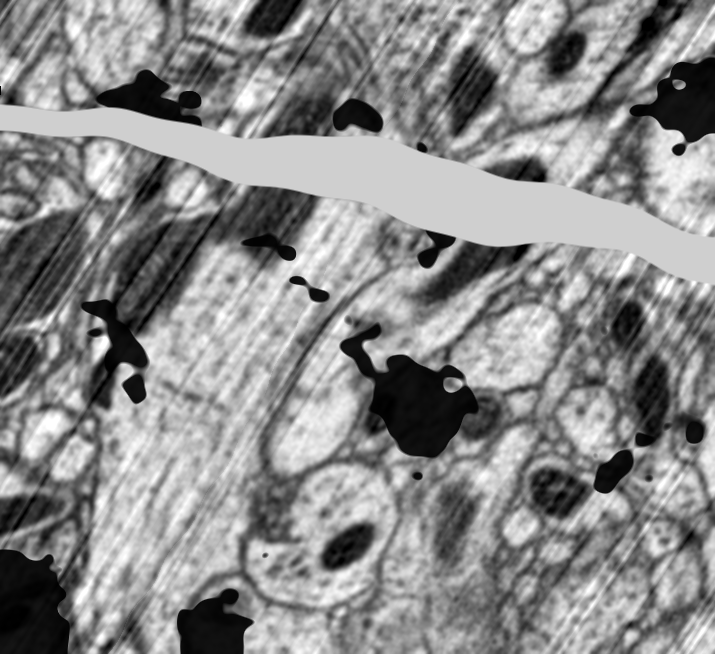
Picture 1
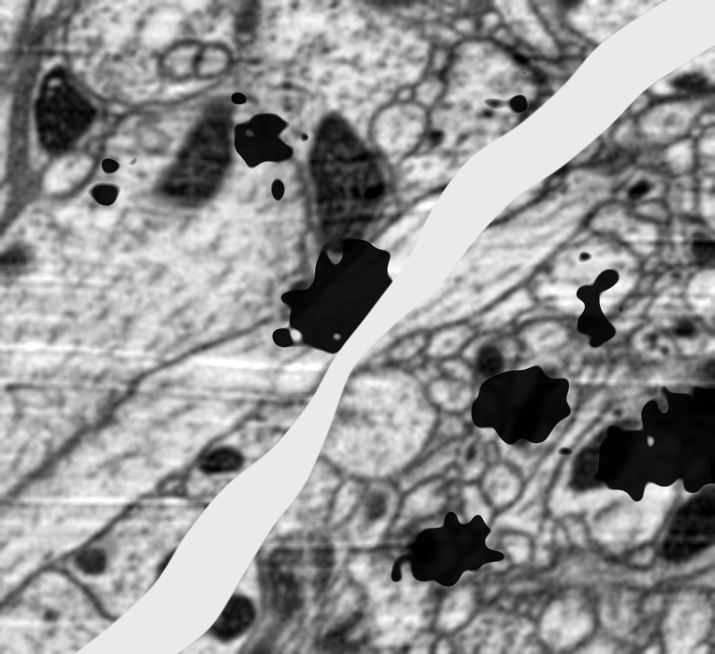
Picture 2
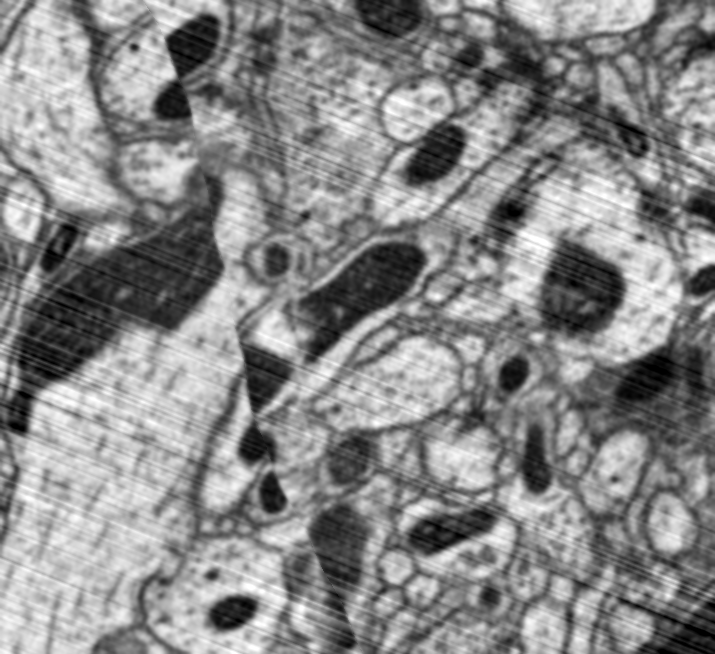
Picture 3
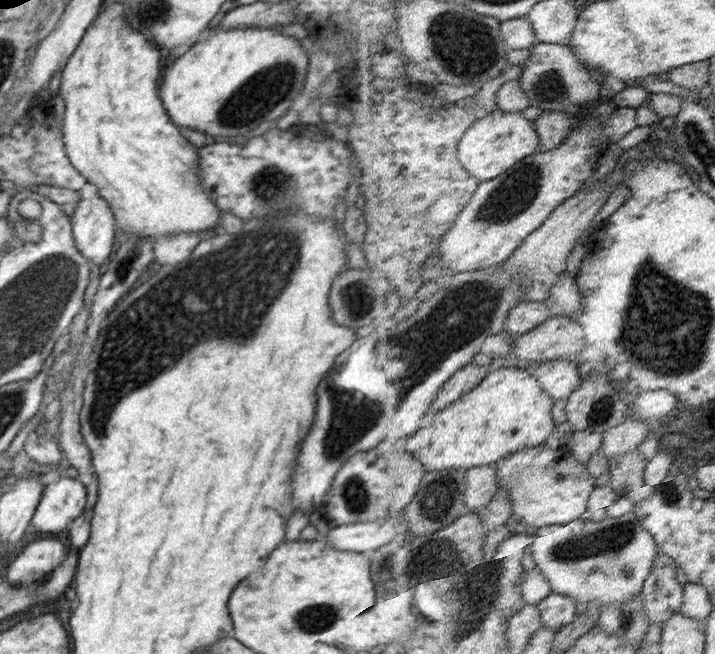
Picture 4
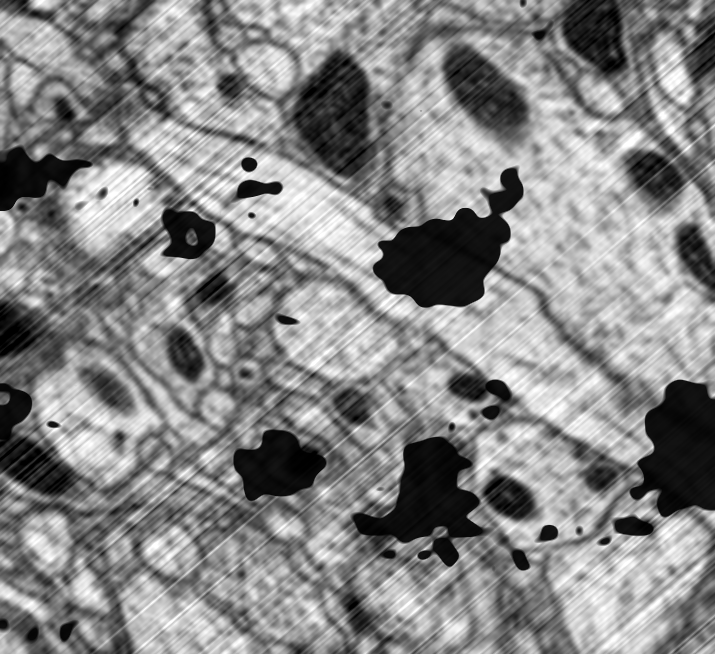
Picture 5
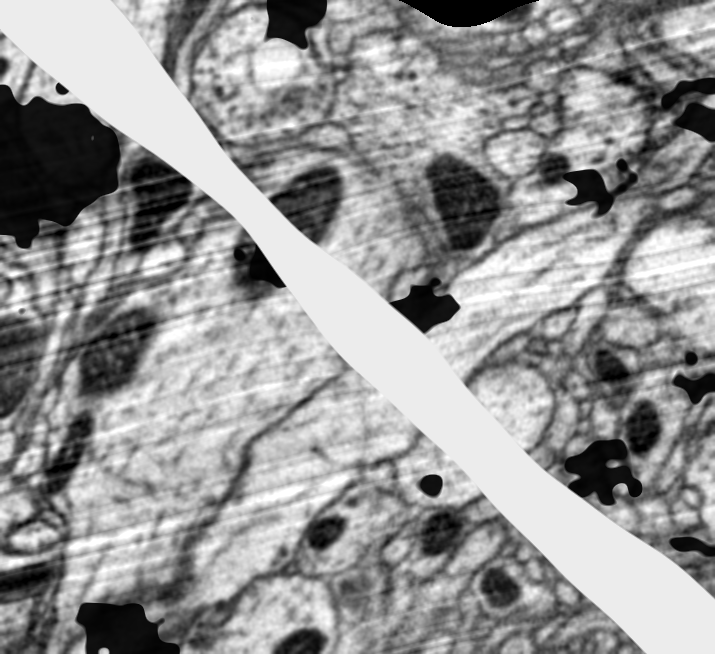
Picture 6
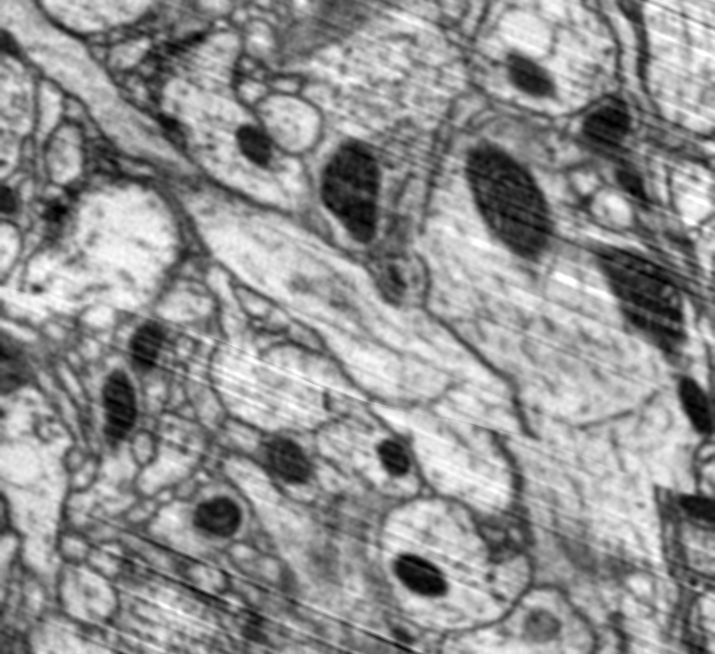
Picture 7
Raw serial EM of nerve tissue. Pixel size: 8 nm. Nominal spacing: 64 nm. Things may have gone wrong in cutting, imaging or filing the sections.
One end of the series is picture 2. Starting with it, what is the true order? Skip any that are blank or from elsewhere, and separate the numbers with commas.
2, 5, 6, 7, 1, 3, 4

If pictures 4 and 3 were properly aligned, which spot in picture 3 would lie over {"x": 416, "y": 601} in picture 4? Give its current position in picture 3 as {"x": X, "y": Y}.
{"x": 292, "y": 620}

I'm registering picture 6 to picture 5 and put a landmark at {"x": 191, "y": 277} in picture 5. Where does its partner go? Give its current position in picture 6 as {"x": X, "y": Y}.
{"x": 623, "y": 344}

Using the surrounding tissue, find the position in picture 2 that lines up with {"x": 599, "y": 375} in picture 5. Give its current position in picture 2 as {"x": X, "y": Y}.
{"x": 85, "y": 459}

